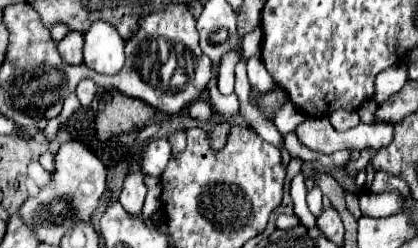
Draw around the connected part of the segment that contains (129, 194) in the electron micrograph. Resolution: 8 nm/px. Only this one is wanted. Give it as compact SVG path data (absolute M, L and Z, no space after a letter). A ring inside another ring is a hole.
M142 172L126 176L119 196L119 199L123 199L126 212L130 212L130 214L142 212L144 196L146 196L146 186L142 180Z

